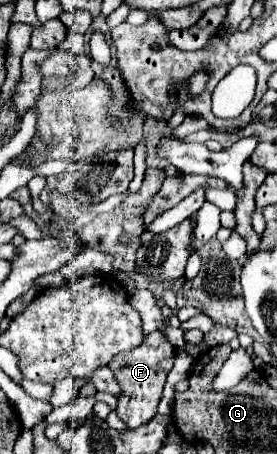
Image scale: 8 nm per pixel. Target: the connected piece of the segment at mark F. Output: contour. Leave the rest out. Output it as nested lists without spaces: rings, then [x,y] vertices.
[[[162,331],[150,333],[142,345],[138,345],[132,351],[118,353],[108,367],[112,369],[118,385],[122,387],[122,393],[118,395],[118,407],[116,413],[126,421],[130,429],[136,429],[138,425],[144,425],[156,415],[156,405],[162,397],[162,389],[166,383],[166,375],[172,369],[174,357],[178,349],[168,341],[168,337]]]

